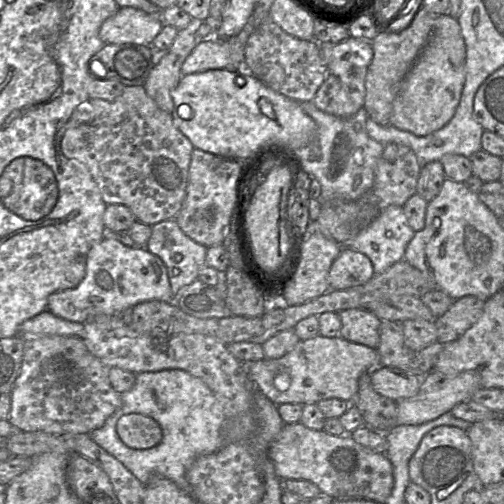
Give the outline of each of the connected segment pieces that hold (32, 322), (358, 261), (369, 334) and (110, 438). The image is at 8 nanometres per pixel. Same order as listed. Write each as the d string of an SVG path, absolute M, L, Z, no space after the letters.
M45 310L24 321L18 327L18 335L23 339L32 336L73 336L84 338L84 324L55 316Z
M343 247L329 271L333 290L346 290L367 283L374 276L371 260L363 253Z
M352 308L340 311L341 337L377 349L380 343L380 319L372 312Z
M180 369L138 373L133 388L120 394L121 407L101 427L91 431L90 437L144 485L152 477L160 476L171 480L180 490L193 497L192 487L186 479L188 468L197 457L211 454L223 446L225 410L218 395L202 379Z

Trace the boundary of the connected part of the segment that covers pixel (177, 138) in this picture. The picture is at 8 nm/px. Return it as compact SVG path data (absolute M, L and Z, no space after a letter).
M143 85L125 86L123 93L113 101L98 98L89 98L80 103L72 113L66 124L66 130L63 133L61 151L66 158L77 159L84 163L95 182L97 183L103 201L108 204L122 204L127 206L135 215L137 221L145 224L155 225L168 219L176 219L186 196L188 184L189 166L191 153L194 147L191 141L177 129L173 123L172 114L162 110L157 103L146 93Z

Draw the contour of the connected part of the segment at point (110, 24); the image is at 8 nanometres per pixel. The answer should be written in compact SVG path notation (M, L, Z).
M120 7L101 25L99 36L105 44L151 45L163 25L161 12L149 14L134 7Z

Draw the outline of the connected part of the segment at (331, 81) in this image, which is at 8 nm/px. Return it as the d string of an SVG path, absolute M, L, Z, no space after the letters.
M349 37L339 43L319 43L327 65L327 75L313 99L322 111L338 117L350 117L364 107L365 78L373 58L372 40Z

